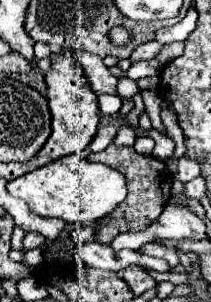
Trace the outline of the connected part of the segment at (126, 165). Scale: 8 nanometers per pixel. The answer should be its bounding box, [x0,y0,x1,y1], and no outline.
[89,144,173,244]

